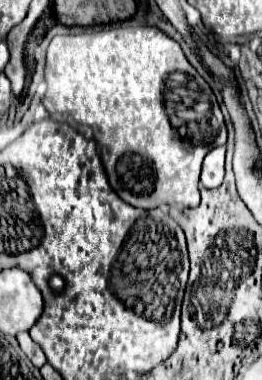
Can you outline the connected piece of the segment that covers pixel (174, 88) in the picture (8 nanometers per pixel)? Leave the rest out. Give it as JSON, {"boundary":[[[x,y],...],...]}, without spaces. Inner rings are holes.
{"boundary":[[[119,26],[119,28],[109,28],[109,30],[99,30],[99,32],[87,32],[87,34],[75,34],[75,36],[55,36],[47,48],[47,62],[45,62],[45,82],[47,82],[47,92],[43,96],[43,106],[47,108],[49,114],[69,114],[75,122],[79,124],[89,124],[93,128],[95,134],[95,142],[103,144],[101,154],[103,154],[103,164],[105,164],[105,172],[109,178],[111,188],[117,192],[117,196],[121,200],[125,200],[127,204],[135,206],[135,208],[143,208],[143,210],[153,210],[161,204],[183,204],[187,208],[197,206],[199,202],[199,174],[201,174],[201,164],[205,154],[227,142],[227,130],[223,126],[223,114],[219,110],[219,104],[215,100],[215,94],[211,90],[211,86],[201,78],[201,74],[189,64],[189,60],[185,58],[181,46],[169,38],[167,34],[163,34],[161,30],[153,28],[153,26]]]}

